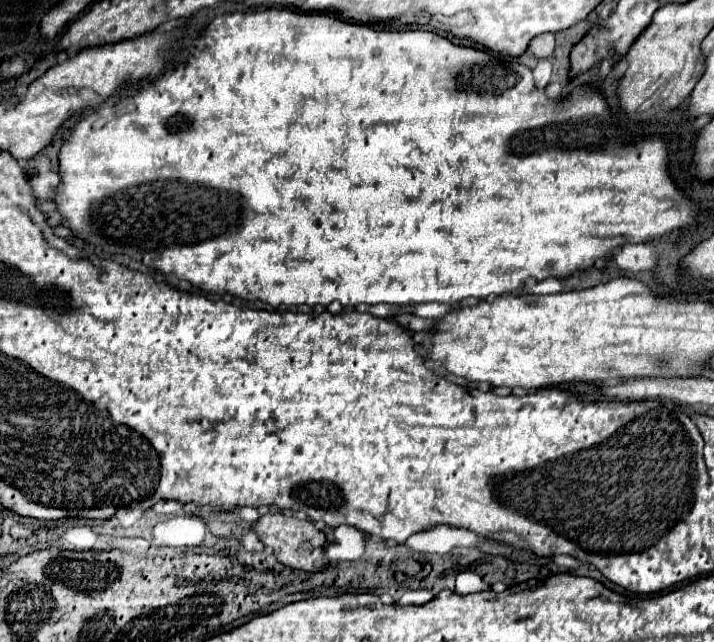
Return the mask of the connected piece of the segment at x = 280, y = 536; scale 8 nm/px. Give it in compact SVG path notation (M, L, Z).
M267 513L261 515L255 523L255 533L259 541L267 547L271 547L277 555L277 559L293 569L303 569L303 571L321 571L329 565L329 561L323 555L323 545L325 545L325 533L319 531L313 523L305 519L297 519L293 515L283 515L283 513Z

